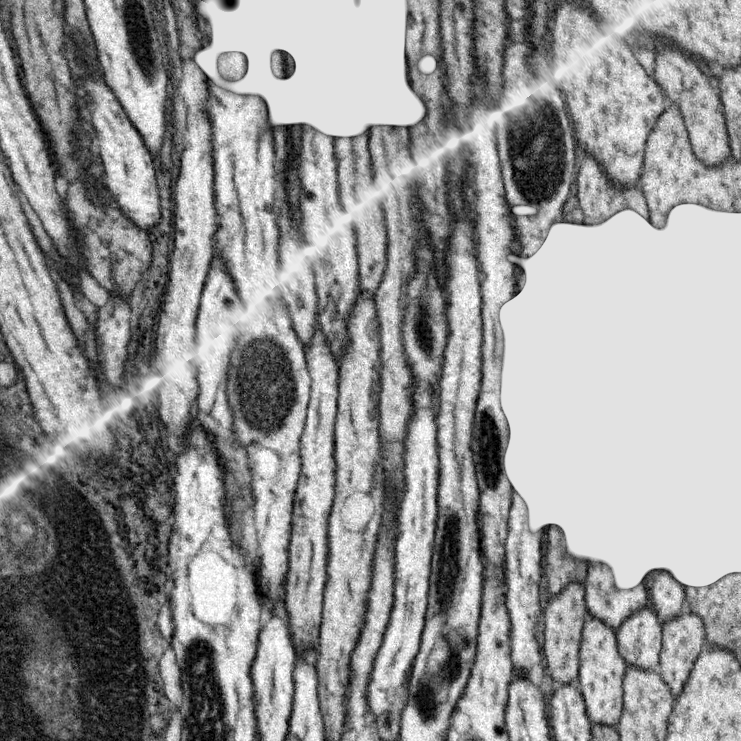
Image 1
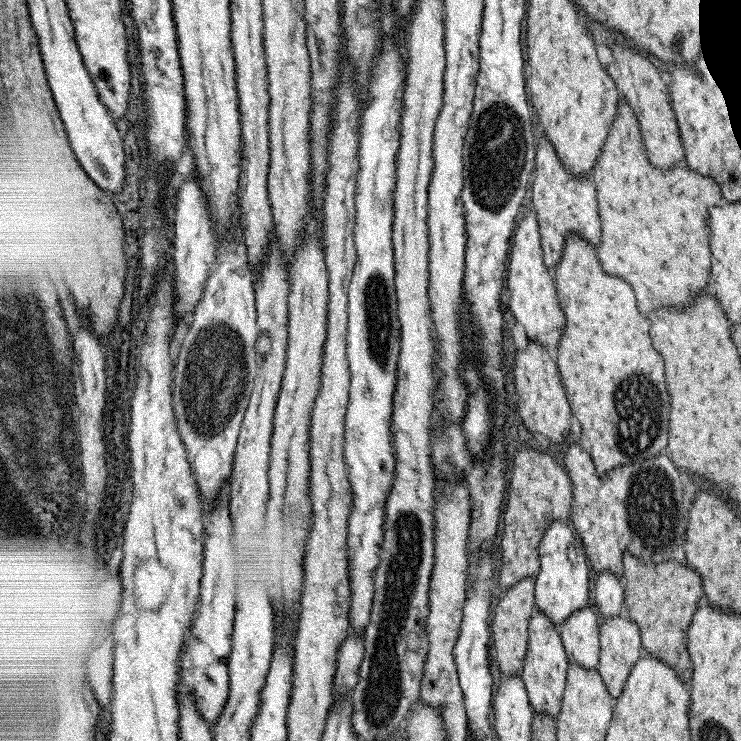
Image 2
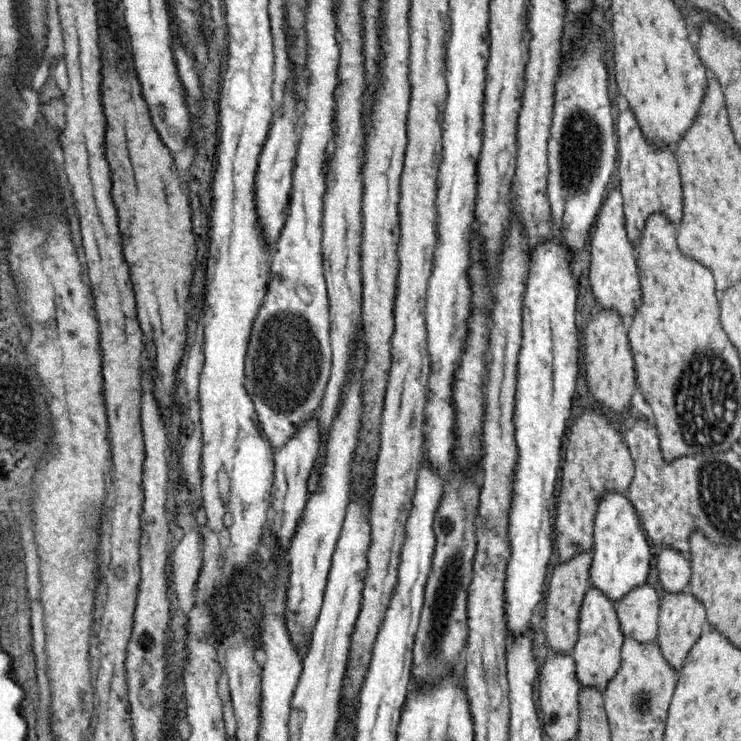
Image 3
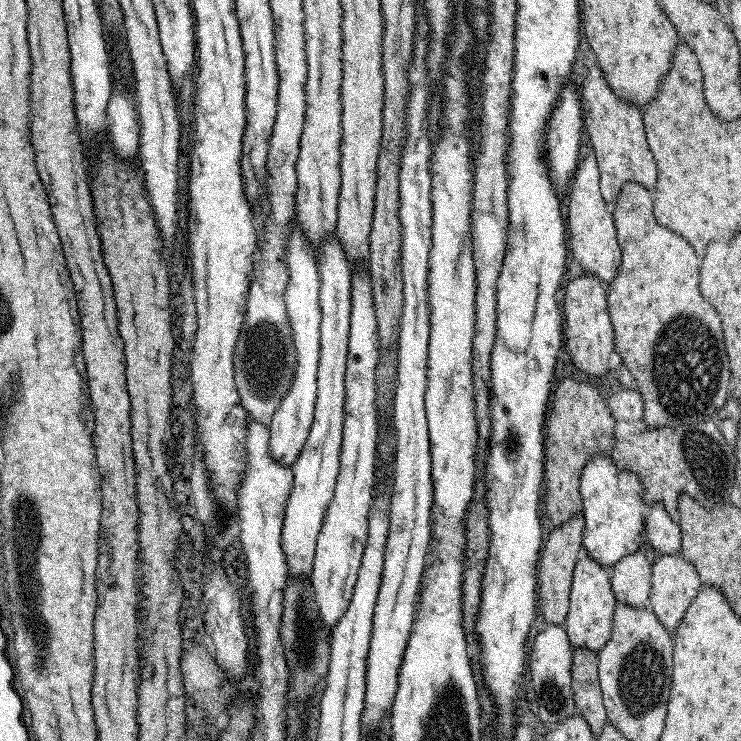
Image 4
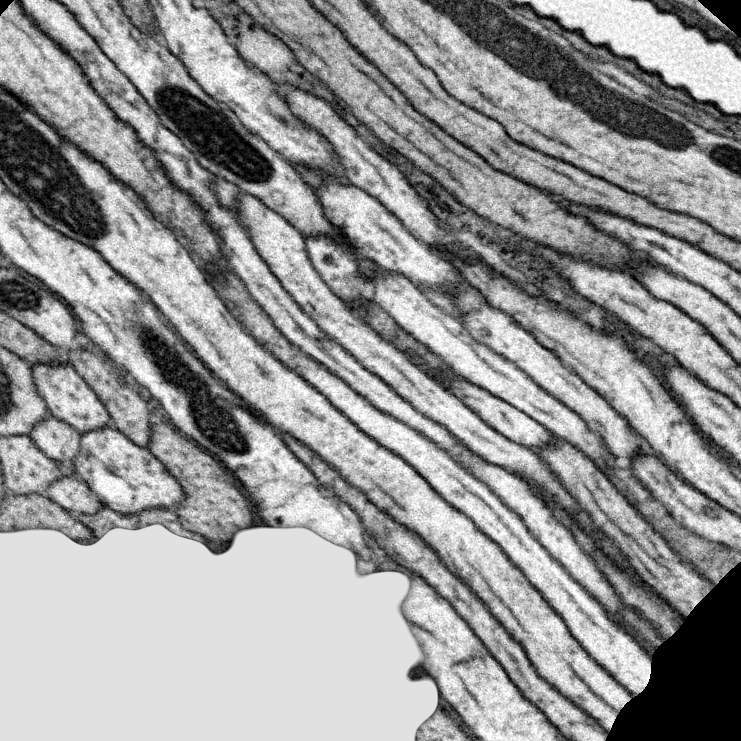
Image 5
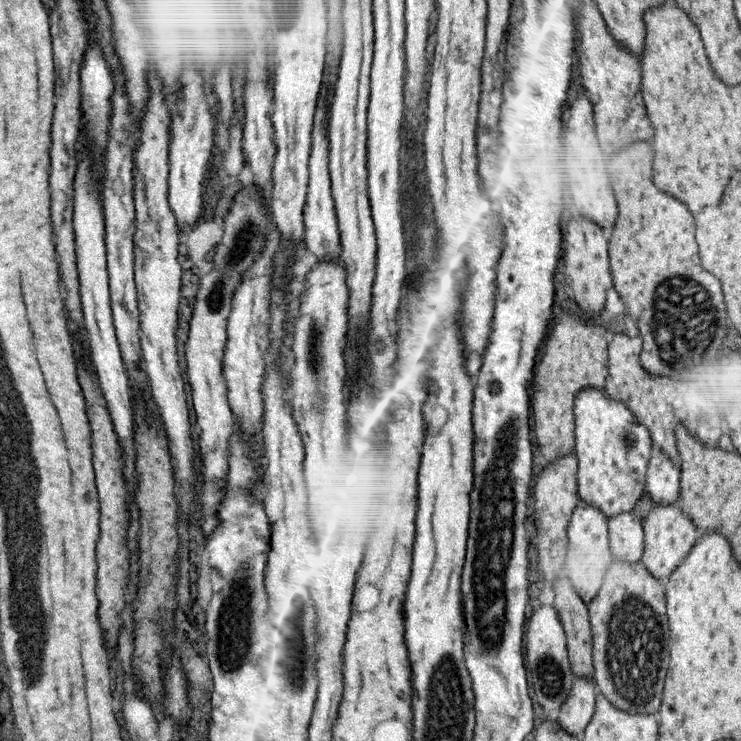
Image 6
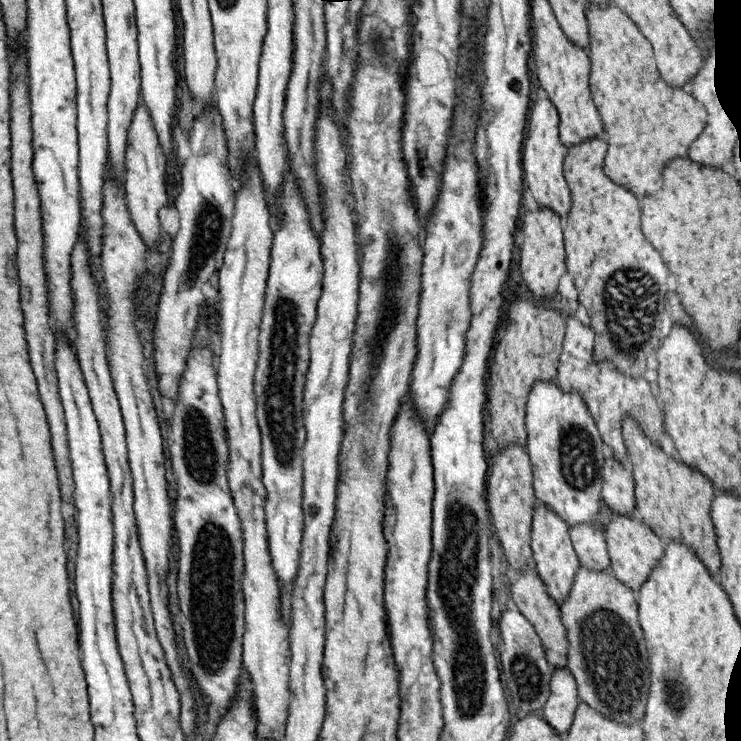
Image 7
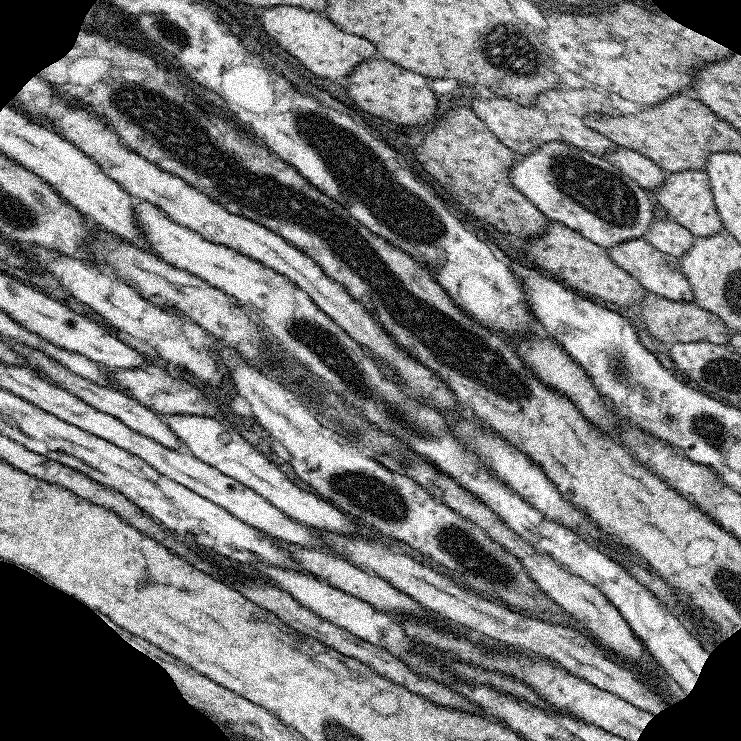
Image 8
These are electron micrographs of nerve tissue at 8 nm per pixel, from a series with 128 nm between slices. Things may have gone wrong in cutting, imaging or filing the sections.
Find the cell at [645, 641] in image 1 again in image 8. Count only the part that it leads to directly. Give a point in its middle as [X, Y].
[670, 238]

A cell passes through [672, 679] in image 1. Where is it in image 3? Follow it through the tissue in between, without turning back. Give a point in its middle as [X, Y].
[681, 619]

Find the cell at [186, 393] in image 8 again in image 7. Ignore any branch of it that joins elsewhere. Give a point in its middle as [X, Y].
[143, 187]

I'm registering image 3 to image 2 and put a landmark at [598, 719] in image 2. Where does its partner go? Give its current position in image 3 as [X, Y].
[656, 712]

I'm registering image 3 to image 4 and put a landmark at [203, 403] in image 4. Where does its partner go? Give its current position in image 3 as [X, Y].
[218, 401]

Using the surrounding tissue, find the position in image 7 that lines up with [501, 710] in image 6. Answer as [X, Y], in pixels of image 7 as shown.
[479, 715]

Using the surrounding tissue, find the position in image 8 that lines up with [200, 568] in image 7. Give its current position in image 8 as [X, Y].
[467, 565]

